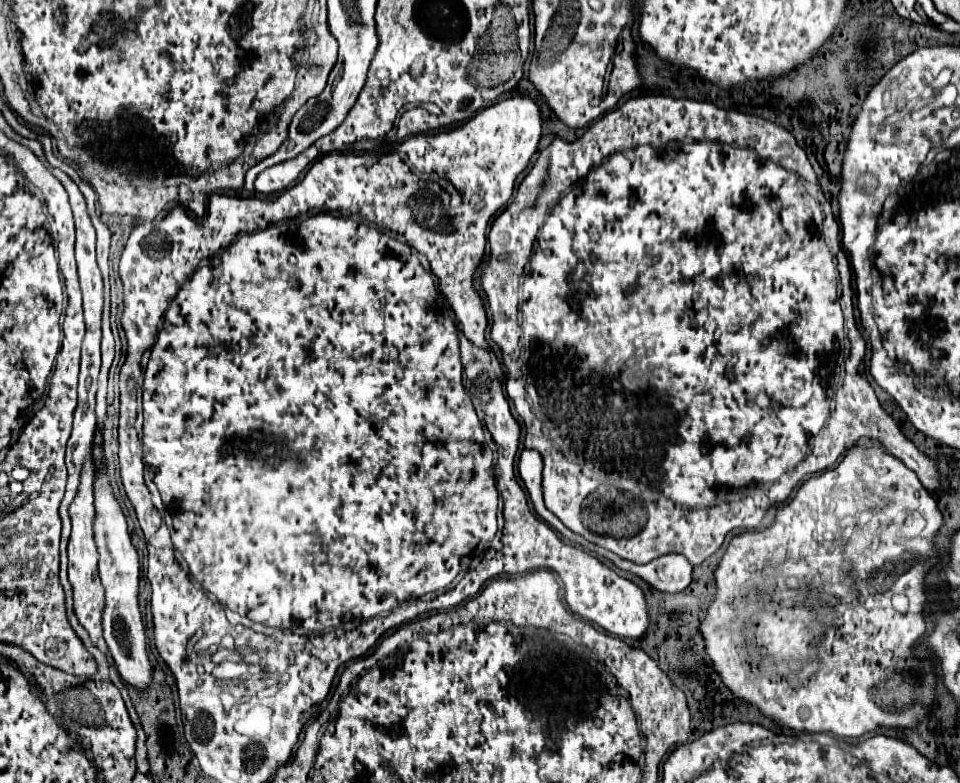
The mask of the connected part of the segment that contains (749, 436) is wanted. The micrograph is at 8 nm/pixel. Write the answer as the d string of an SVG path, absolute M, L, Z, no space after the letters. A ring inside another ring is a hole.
M638 96L638 98L630 98L624 104L620 104L616 110L606 112L602 118L598 118L596 122L592 122L584 134L574 140L574 142L566 142L556 138L548 148L544 148L534 164L534 168L526 174L526 178L520 182L516 196L512 198L512 202L494 218L492 222L492 230L488 234L488 246L490 246L490 254L486 258L486 264L482 266L482 276L480 276L480 286L482 292L486 296L488 302L488 310L492 314L492 326L490 326L490 338L498 344L500 352L502 352L502 364L504 364L504 374L506 374L506 392L508 398L512 400L516 414L520 416L524 428L526 428L526 436L524 436L524 448L532 448L538 450L542 460L544 460L544 470L542 470L542 488L544 488L544 504L546 508L558 516L562 520L562 524L566 528L570 528L572 532L584 536L588 542L602 546L614 554L618 554L624 560L630 560L634 564L648 564L664 554L682 554L688 558L688 562L692 566L702 564L708 556L712 556L724 542L726 534L732 532L734 528L744 528L744 530L756 530L766 514L766 510L774 504L784 502L792 490L796 490L800 486L800 482L806 480L806 476L814 476L818 472L824 472L828 468L832 468L836 464L836 460L850 448L856 446L856 442L860 438L870 438L870 440L878 440L882 444L882 448L896 456L898 460L902 460L910 470L914 470L920 478L920 482L928 488L934 490L938 488L938 470L934 468L934 462L924 456L896 426L896 422L882 410L872 386L868 384L865 374L864 357L866 354L866 341L858 328L854 317L853 295L852 290L852 272L848 266L848 258L844 254L844 250L840 248L840 230L834 214L830 210L830 202L824 196L823 191L818 182L817 175L808 158L806 152L796 144L794 136L756 116L748 116L748 114L740 114L736 110L720 110L714 104L708 102L696 102L696 100L676 100L670 96ZM622 492L630 492L634 496L640 496L650 508L646 512L644 502L634 500L634 498L626 498Z

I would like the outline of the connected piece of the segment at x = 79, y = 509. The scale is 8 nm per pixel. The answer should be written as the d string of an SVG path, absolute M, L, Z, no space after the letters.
M86 460L86 470L82 470L82 488L78 488L78 496L70 504L70 518L72 518L72 534L68 542L68 578L74 590L74 614L78 622L90 634L94 646L98 646L104 654L106 648L102 646L102 582L98 578L98 554L94 546L92 534L92 518L94 518L94 496L92 496L92 482L94 482L94 464Z

